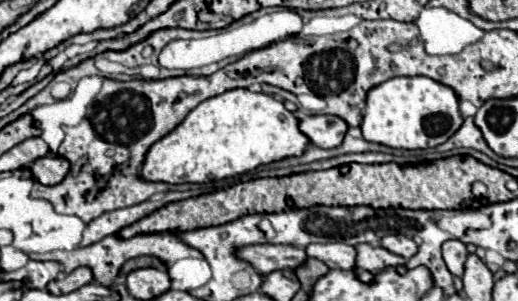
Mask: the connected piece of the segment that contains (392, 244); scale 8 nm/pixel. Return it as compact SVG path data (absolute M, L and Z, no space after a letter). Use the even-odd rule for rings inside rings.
M390 234L390 236L384 236L382 242L380 242L386 250L402 256L402 258L412 258L414 252L418 252L418 246L412 238L408 236L402 236L402 234Z

